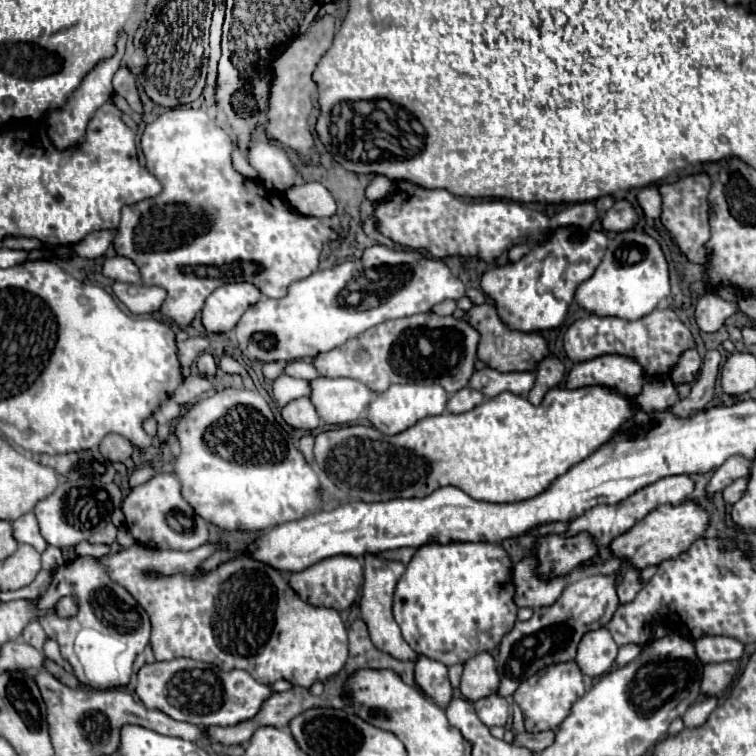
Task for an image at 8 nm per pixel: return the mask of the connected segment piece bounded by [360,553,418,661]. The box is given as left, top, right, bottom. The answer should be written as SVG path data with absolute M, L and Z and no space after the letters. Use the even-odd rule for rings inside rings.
M366 553L364 555L364 585L362 585L362 597L360 597L360 613L362 613L362 619L366 621L370 637L374 641L374 645L378 645L378 649L398 657L400 661L416 661L418 653L412 651L408 647L408 643L402 639L400 627L392 617L392 593L394 593L394 587L396 587L400 575L404 573L404 569L406 567L400 561L386 561L374 553Z

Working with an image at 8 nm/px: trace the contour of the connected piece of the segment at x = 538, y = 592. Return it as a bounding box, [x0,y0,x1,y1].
[512,557,566,609]

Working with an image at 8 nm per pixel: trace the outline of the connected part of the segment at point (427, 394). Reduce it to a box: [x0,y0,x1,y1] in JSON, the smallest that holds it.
[368,383,448,435]

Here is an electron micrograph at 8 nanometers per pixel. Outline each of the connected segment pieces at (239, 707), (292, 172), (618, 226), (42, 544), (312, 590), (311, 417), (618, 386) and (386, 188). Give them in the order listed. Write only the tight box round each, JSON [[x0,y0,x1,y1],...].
[[136,657,270,727],[244,141,296,193],[602,201,636,231],[12,513,48,553],[290,555,362,611],[282,397,320,431],[566,355,644,397],[366,175,394,201]]

